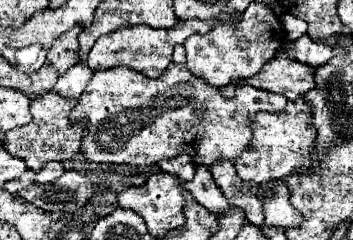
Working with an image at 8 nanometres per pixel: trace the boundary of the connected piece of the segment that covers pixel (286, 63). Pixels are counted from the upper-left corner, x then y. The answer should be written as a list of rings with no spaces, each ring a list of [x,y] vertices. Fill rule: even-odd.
[[[280,50],[256,76],[228,84],[226,88],[220,88],[224,98],[232,98],[238,84],[250,84],[260,90],[268,90],[274,94],[286,96],[286,100],[298,100],[298,96],[306,94],[314,88],[314,68],[308,64],[300,64],[296,60],[290,60],[284,50]]]

